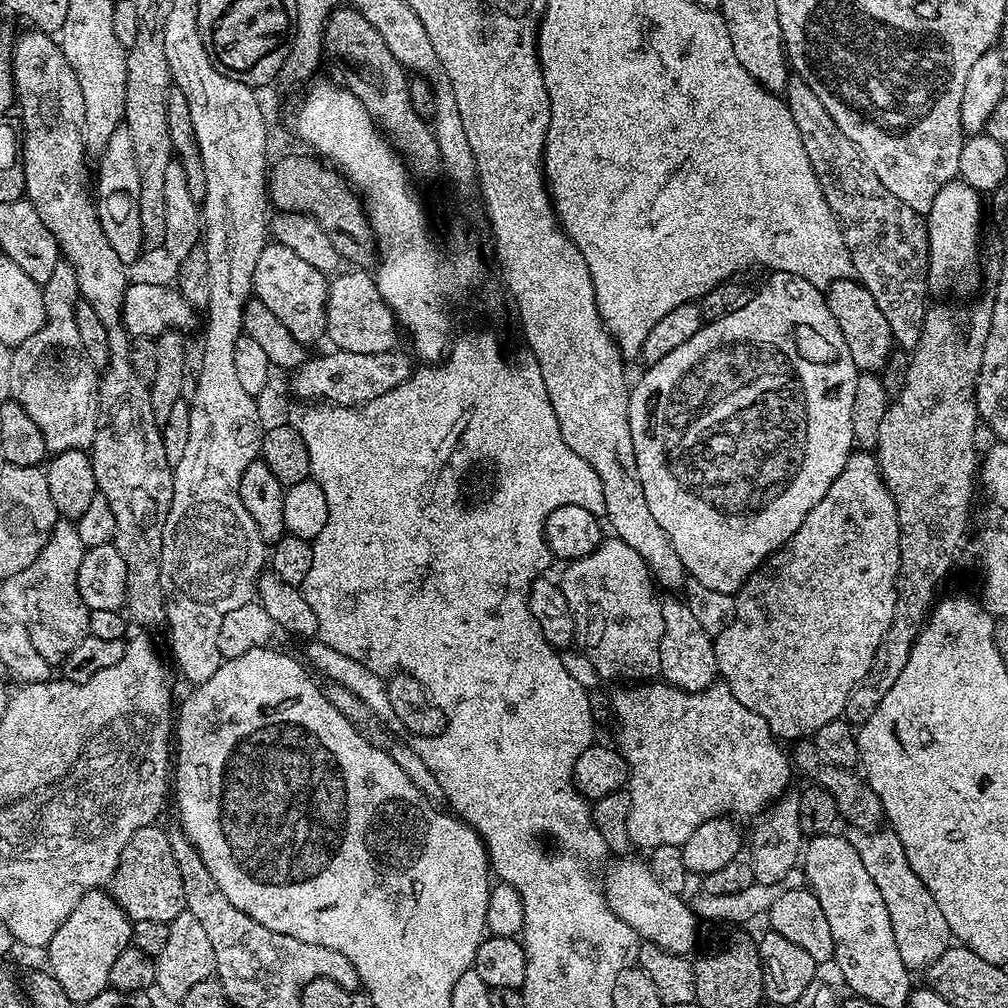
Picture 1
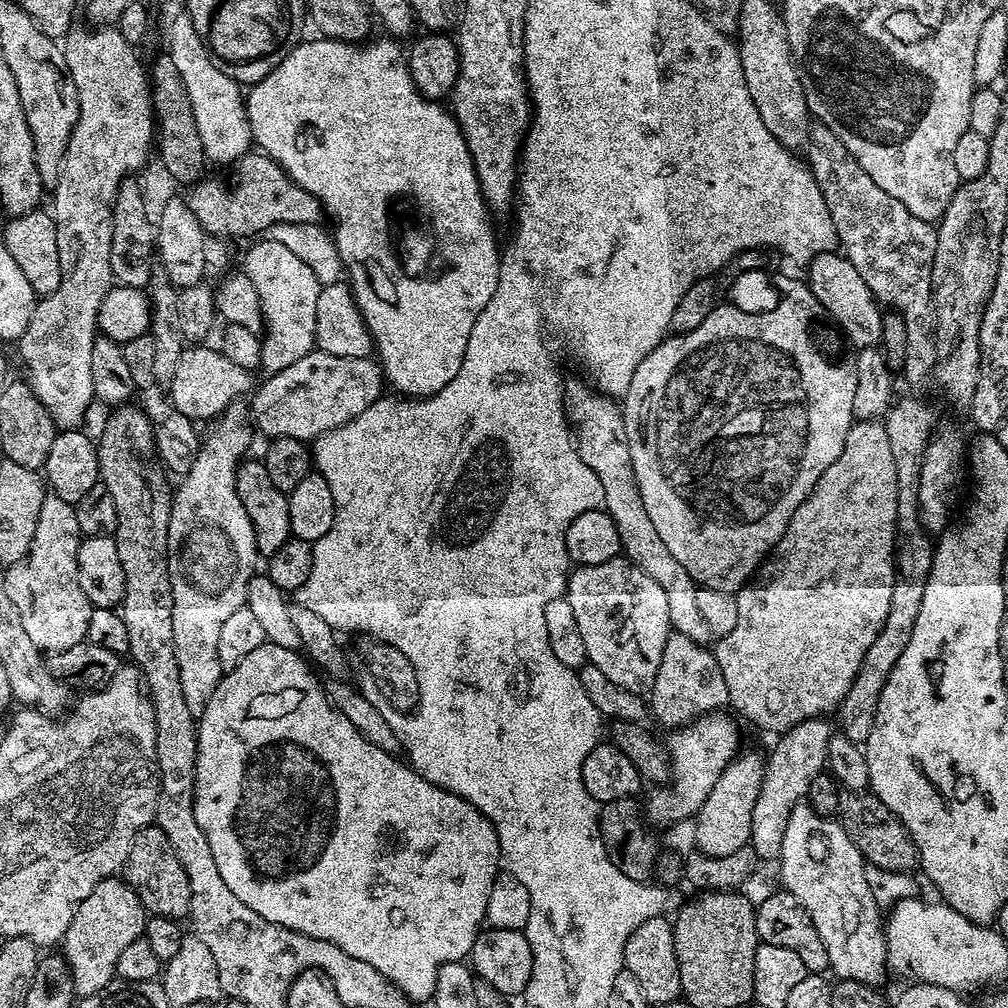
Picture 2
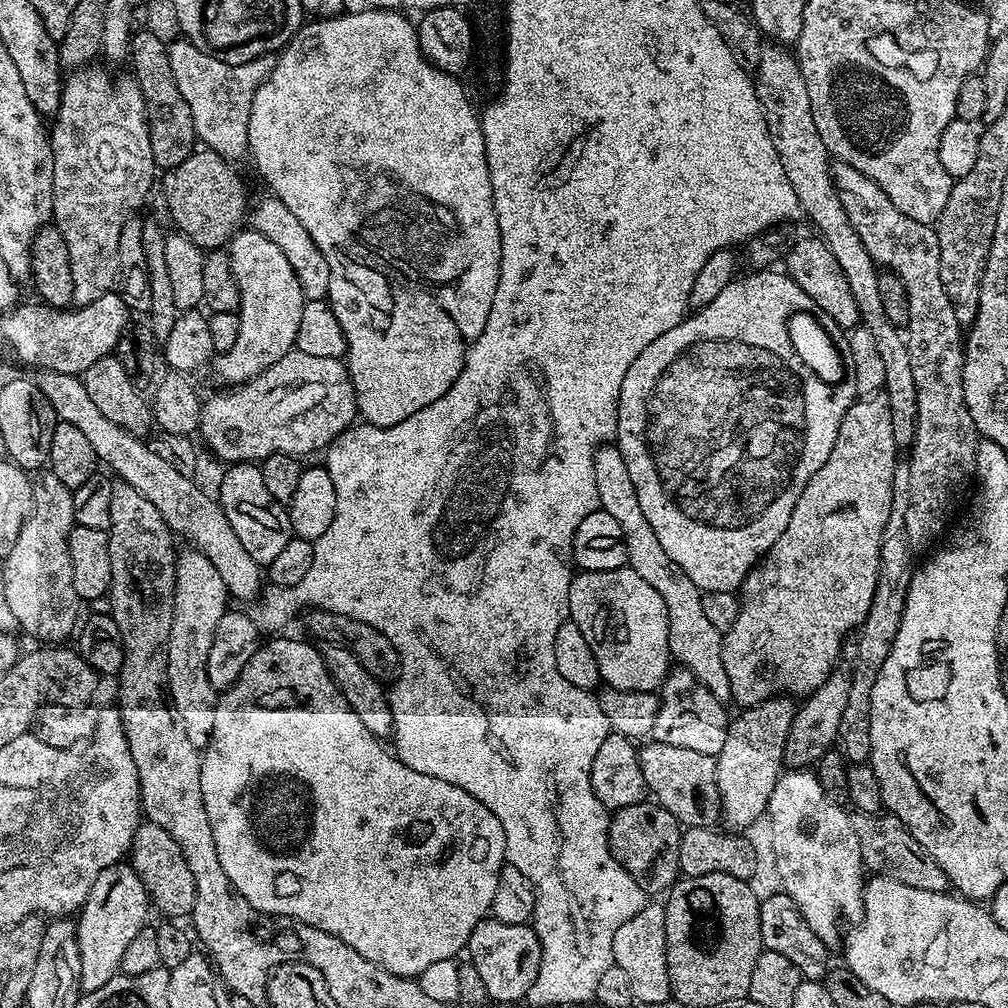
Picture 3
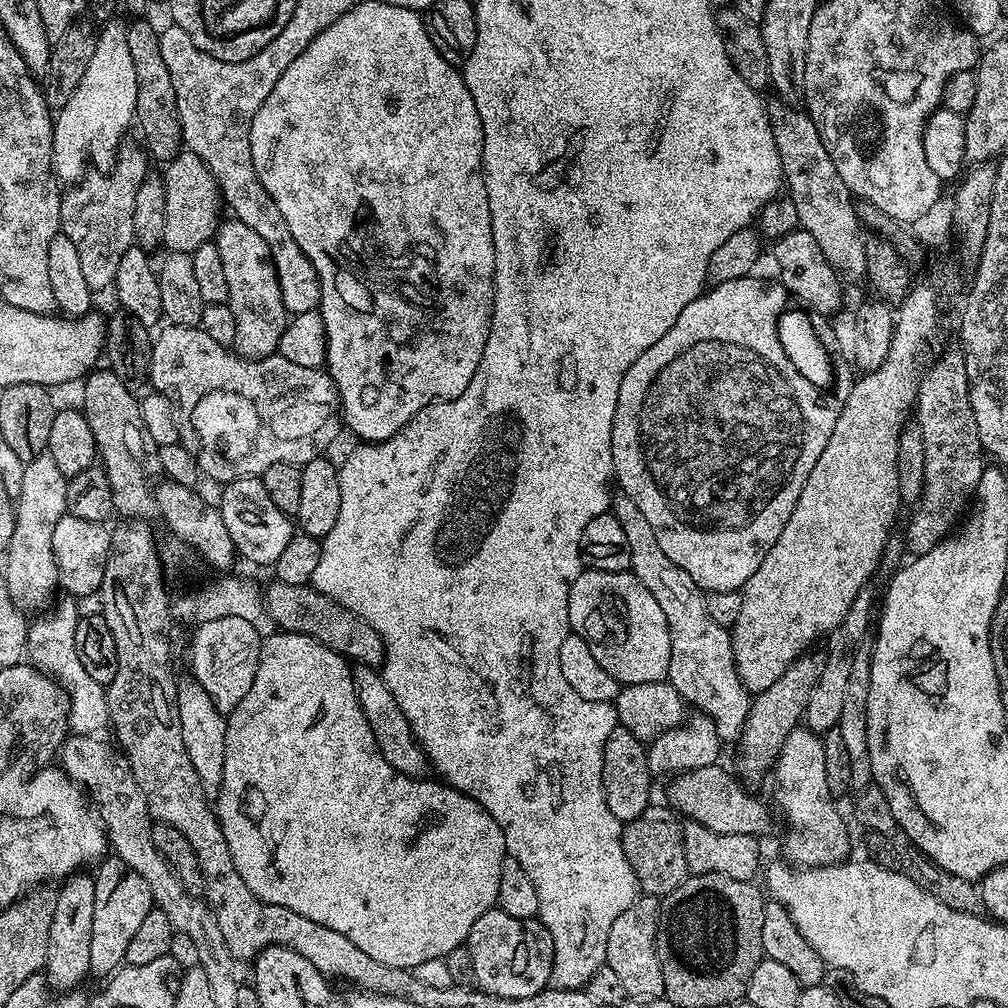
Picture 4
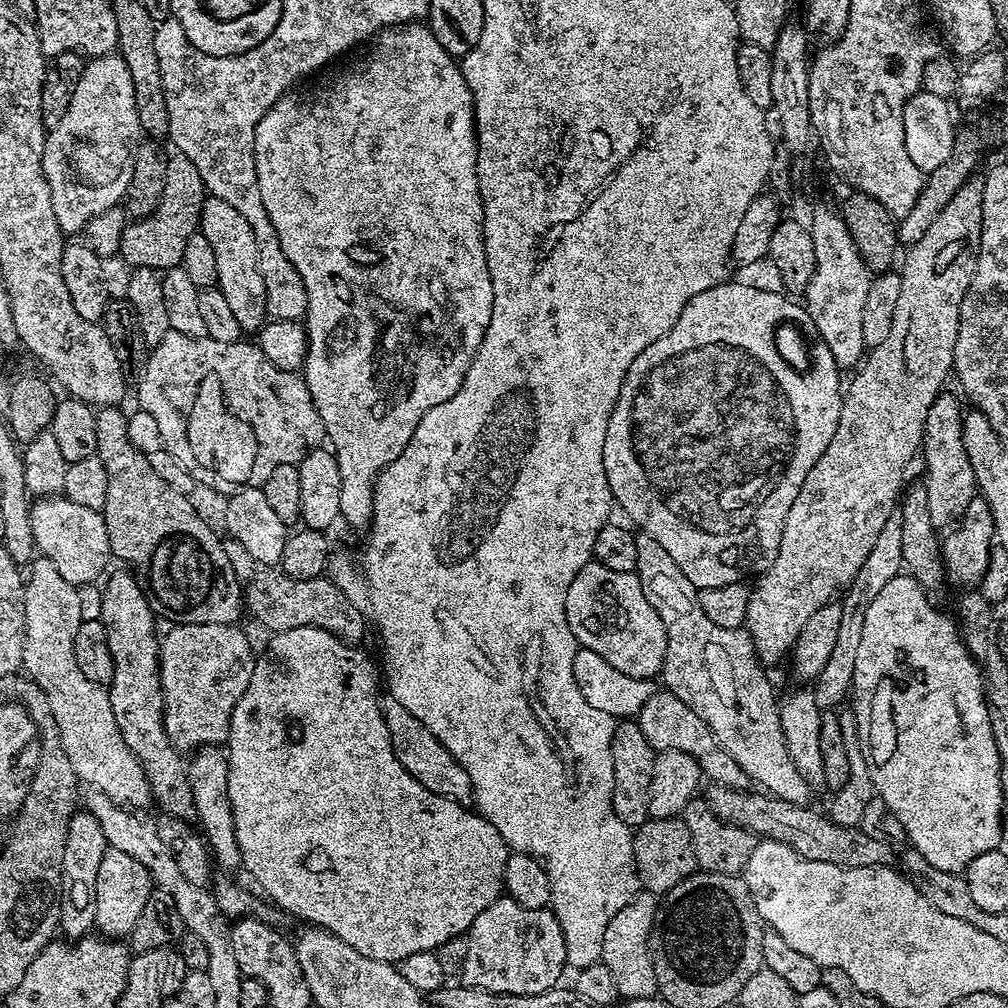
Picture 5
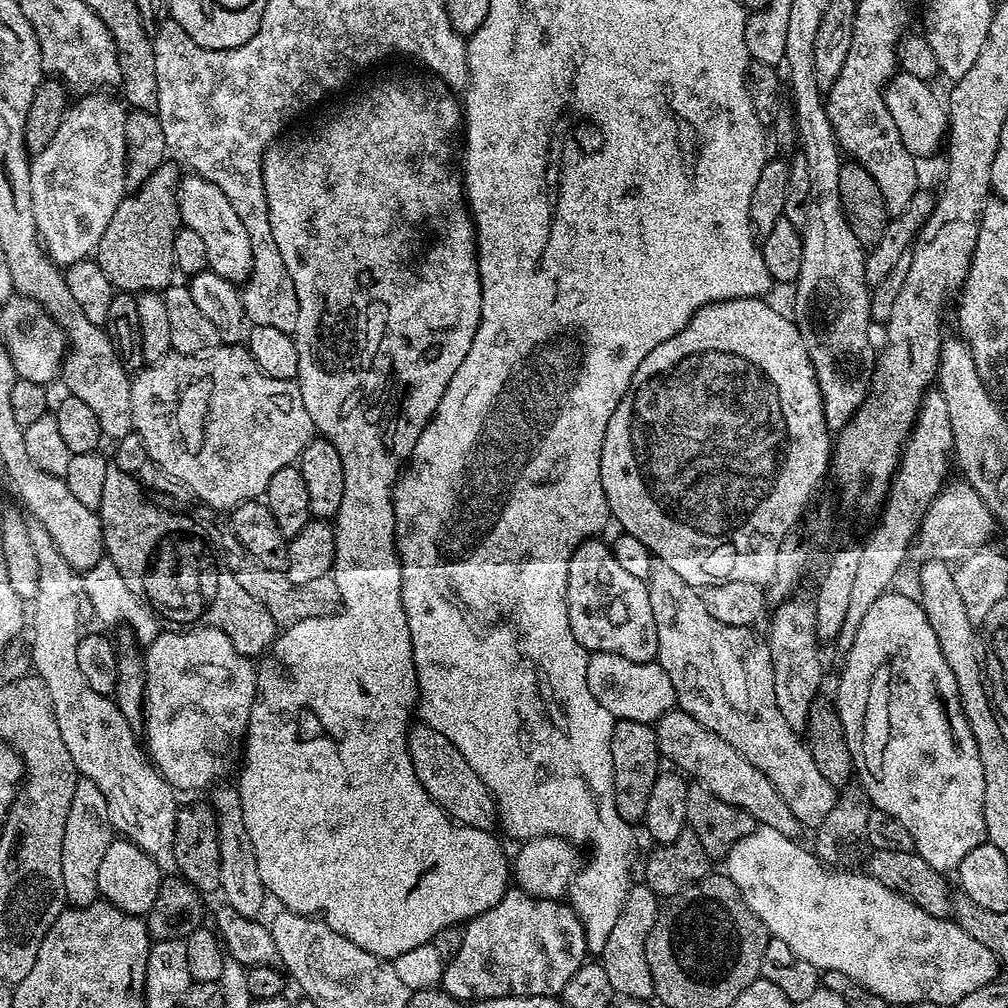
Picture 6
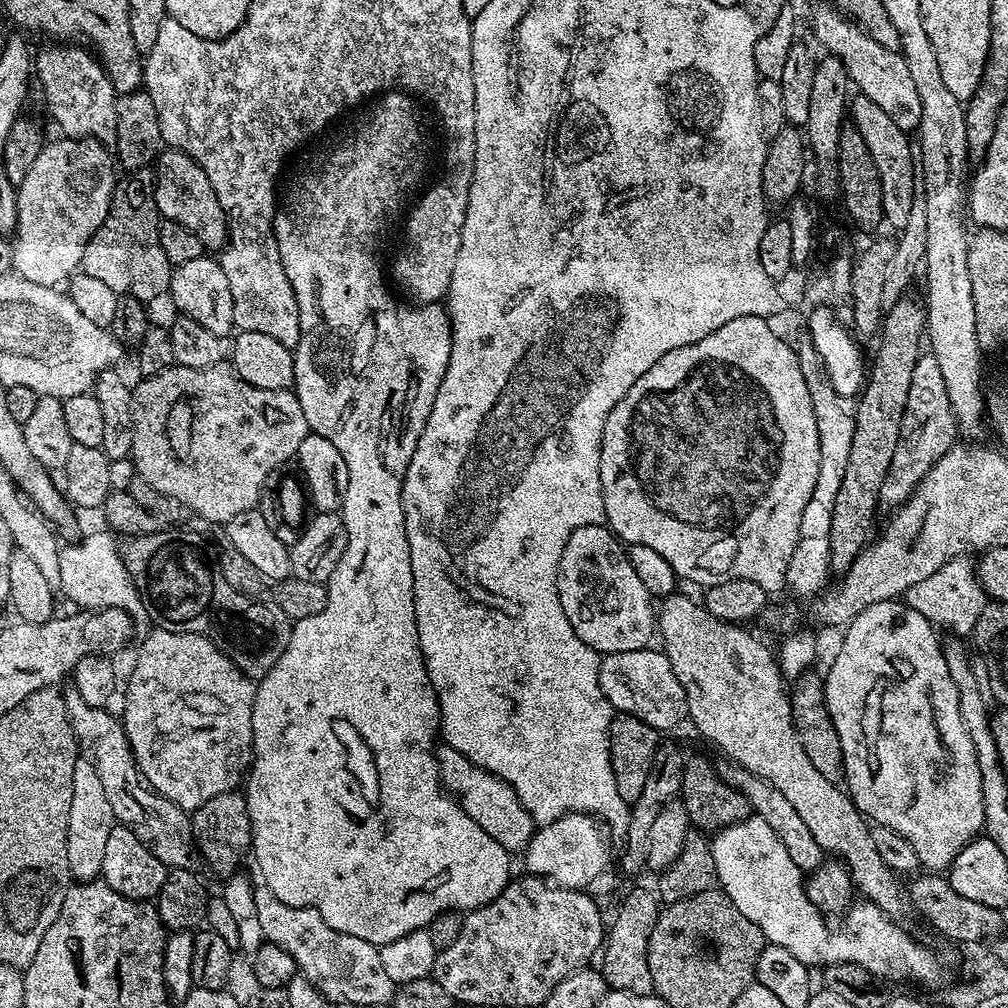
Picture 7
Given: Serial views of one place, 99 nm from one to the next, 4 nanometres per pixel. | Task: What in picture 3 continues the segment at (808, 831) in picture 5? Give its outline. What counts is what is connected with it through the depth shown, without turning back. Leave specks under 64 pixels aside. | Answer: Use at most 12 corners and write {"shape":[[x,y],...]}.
{"shape":[[648,742],[645,786],[684,828],[721,823],[716,757]]}

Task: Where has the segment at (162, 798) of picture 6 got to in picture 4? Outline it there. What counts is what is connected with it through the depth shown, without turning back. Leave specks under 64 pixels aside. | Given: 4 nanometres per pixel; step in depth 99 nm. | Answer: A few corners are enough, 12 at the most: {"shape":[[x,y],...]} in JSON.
{"shape":[[60,598],[28,625],[27,659],[66,690],[68,727],[109,723],[105,685],[74,646],[81,613]]}

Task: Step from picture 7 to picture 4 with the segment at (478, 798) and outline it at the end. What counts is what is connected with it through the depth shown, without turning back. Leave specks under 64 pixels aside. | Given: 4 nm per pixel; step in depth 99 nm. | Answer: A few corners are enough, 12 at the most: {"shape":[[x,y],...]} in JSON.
{"shape":[[356,664],[362,714],[382,758],[423,777],[428,755],[383,675]]}

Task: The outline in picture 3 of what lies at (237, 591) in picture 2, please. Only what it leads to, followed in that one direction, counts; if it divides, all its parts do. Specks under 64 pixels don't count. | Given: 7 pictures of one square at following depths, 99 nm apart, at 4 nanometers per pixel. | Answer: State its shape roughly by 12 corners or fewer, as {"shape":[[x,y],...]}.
{"shape":[[177,555],[166,695],[203,750],[218,689],[208,655],[230,595]]}

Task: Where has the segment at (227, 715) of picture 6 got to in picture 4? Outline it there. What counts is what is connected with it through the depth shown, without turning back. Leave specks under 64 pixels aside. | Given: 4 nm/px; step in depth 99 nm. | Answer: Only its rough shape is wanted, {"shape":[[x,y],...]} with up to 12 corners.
{"shape":[[243,618],[192,630],[191,679],[219,712],[254,682],[262,638]]}

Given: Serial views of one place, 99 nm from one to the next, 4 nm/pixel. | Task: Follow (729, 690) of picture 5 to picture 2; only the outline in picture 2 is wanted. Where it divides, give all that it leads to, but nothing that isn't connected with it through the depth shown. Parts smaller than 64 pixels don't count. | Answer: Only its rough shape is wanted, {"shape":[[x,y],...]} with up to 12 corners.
{"shape":[[562,392],[576,455],[602,482],[623,555],[650,574],[672,631],[707,645],[696,580],[666,550],[638,490],[621,405]]}

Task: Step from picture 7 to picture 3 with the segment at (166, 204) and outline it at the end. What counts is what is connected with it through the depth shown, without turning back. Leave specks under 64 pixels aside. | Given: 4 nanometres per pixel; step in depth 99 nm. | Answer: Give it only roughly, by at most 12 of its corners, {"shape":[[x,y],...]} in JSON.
{"shape":[[255,230],[228,241],[238,338],[228,386],[296,348],[305,306],[286,254]]}

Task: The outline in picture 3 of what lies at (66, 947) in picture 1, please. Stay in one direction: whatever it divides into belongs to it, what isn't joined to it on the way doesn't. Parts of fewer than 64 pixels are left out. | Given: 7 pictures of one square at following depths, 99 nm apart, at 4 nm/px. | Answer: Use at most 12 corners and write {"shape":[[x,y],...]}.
{"shape":[[131,863],[94,878],[75,921],[80,987],[106,986],[149,923]]}

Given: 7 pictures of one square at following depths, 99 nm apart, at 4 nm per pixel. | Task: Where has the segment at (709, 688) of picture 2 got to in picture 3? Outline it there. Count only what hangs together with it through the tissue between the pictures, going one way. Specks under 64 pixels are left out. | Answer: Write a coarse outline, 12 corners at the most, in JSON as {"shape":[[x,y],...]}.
{"shape":[[688,668],[658,689],[651,739],[717,757],[730,723]]}

